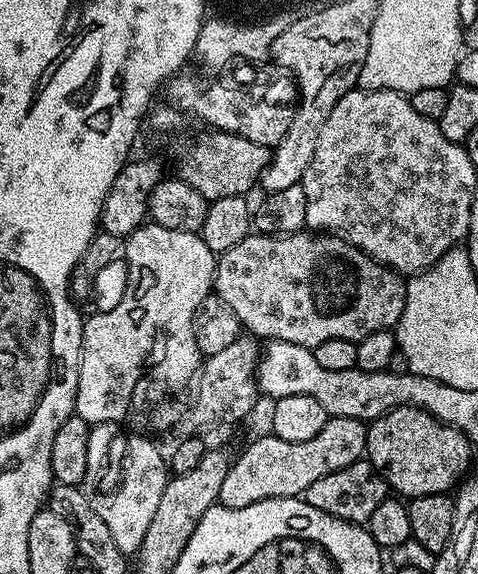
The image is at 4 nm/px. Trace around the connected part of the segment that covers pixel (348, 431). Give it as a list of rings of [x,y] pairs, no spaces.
[[[329,417],[326,424],[310,440],[302,440],[293,444],[290,440],[276,438],[271,432],[265,438],[256,438],[237,458],[231,459],[225,478],[222,480],[222,492],[219,505],[226,508],[250,508],[250,504],[258,504],[262,500],[275,498],[298,498],[303,496],[310,484],[322,480],[322,476],[330,476],[330,472],[338,472],[338,468],[346,468],[346,464],[354,464],[365,457],[368,449],[368,426],[357,418]]]

